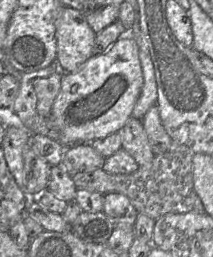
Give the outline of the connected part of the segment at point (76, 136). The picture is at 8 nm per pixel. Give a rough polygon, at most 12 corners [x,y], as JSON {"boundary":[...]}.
{"boundary":[[128,34],[64,73],[49,129],[66,148],[119,132],[143,86]]}

